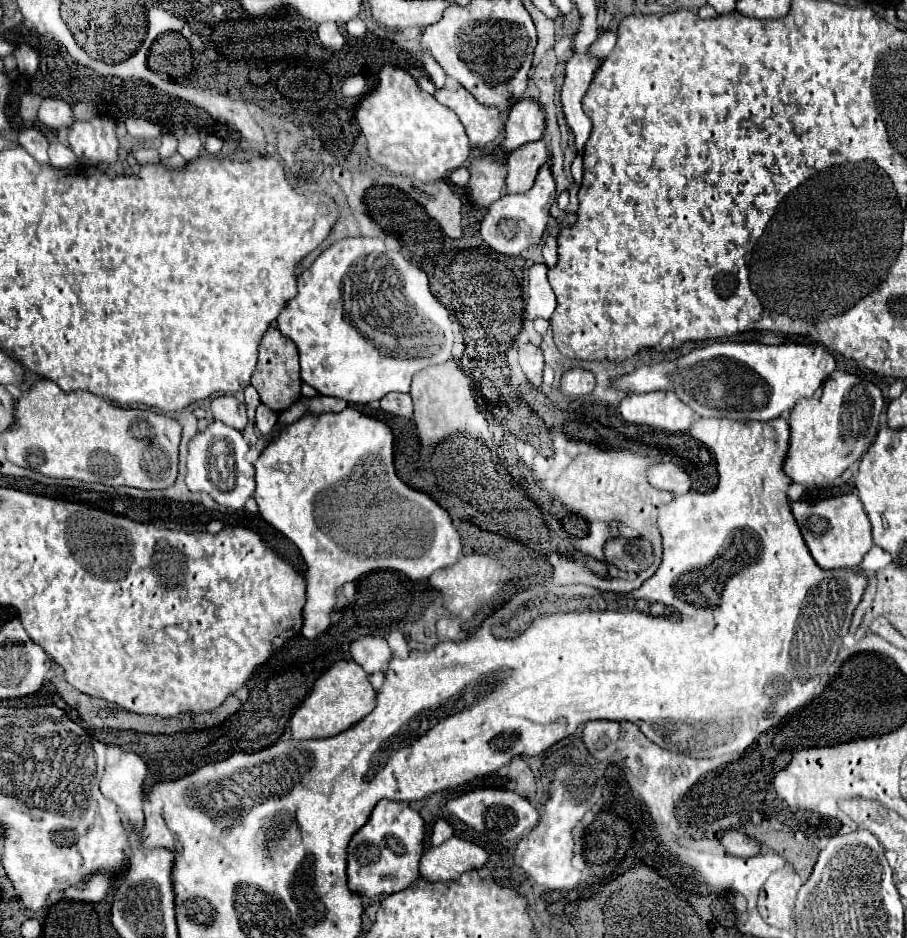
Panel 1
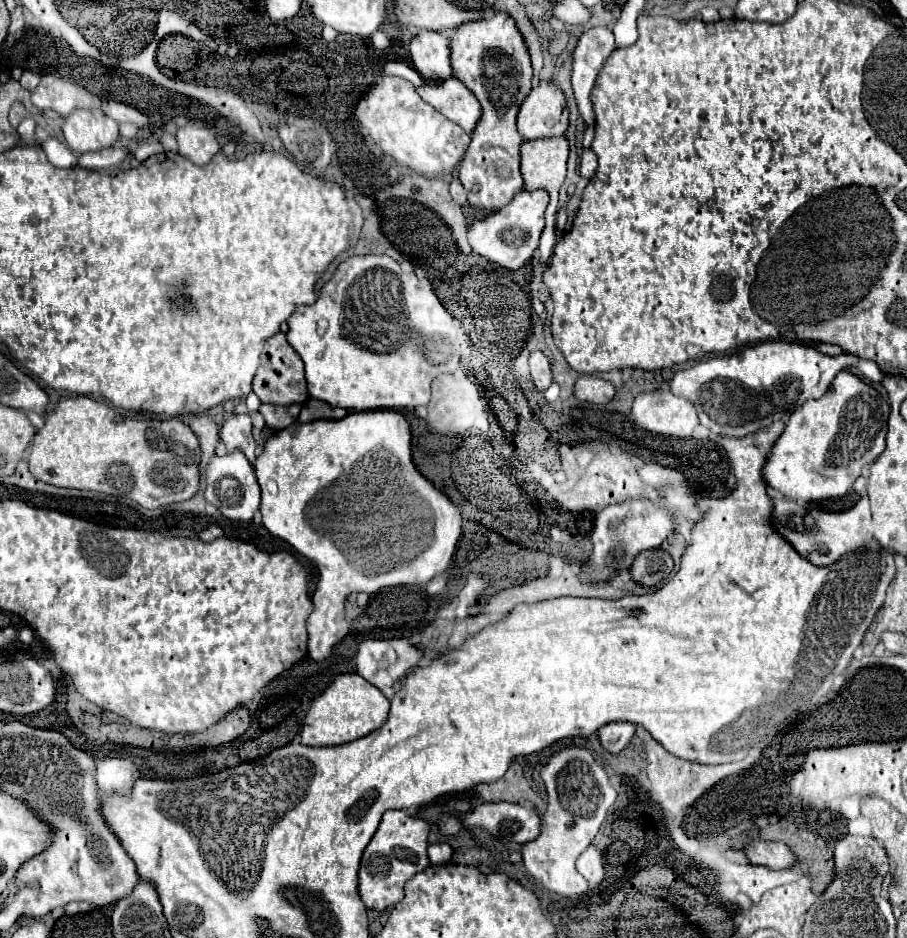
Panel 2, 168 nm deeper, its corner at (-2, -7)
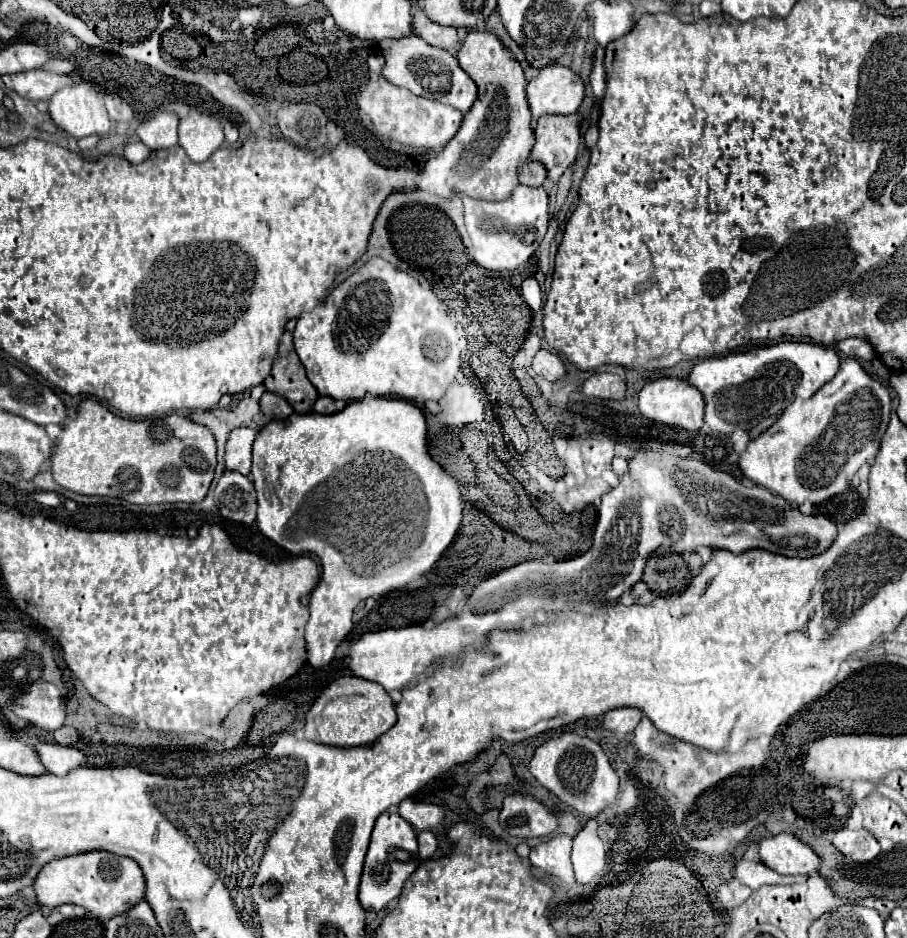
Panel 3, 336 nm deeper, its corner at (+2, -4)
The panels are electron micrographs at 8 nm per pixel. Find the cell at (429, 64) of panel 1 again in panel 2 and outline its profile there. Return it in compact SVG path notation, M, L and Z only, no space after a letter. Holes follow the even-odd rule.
M419 31L417 35L413 35L409 51L417 71L423 77L431 77L435 81L443 81L451 77L453 71L451 71L451 59L449 59L451 55L449 37L437 31ZM431 69L435 69L435 75Z

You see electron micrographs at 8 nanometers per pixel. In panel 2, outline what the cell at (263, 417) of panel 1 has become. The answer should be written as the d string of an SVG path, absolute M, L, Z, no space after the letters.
M261 405L259 407L259 413L263 415L265 423L271 427L271 429L285 429L289 425L293 425L299 417L299 411L301 411L301 405Z

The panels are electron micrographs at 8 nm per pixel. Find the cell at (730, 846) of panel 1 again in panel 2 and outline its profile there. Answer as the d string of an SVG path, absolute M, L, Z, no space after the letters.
M755 839L745 847L745 855L753 865L765 865L769 869L789 869L797 863L797 855L783 841Z

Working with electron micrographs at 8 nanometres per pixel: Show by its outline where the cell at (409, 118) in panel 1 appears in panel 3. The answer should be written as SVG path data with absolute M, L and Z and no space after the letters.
M379 76L377 80L369 78L355 98L357 110L363 126L377 130L383 138L395 140L399 144L419 148L419 150L439 150L443 148L459 130L463 114L451 106L445 106L433 98L417 98L411 92L393 86L389 80Z

